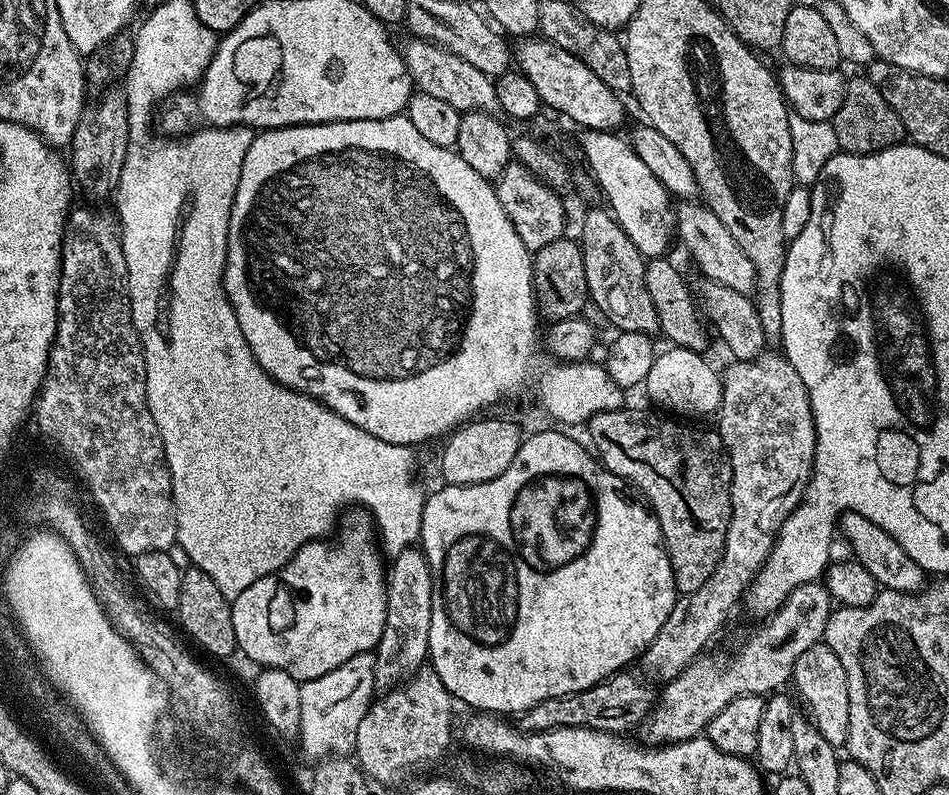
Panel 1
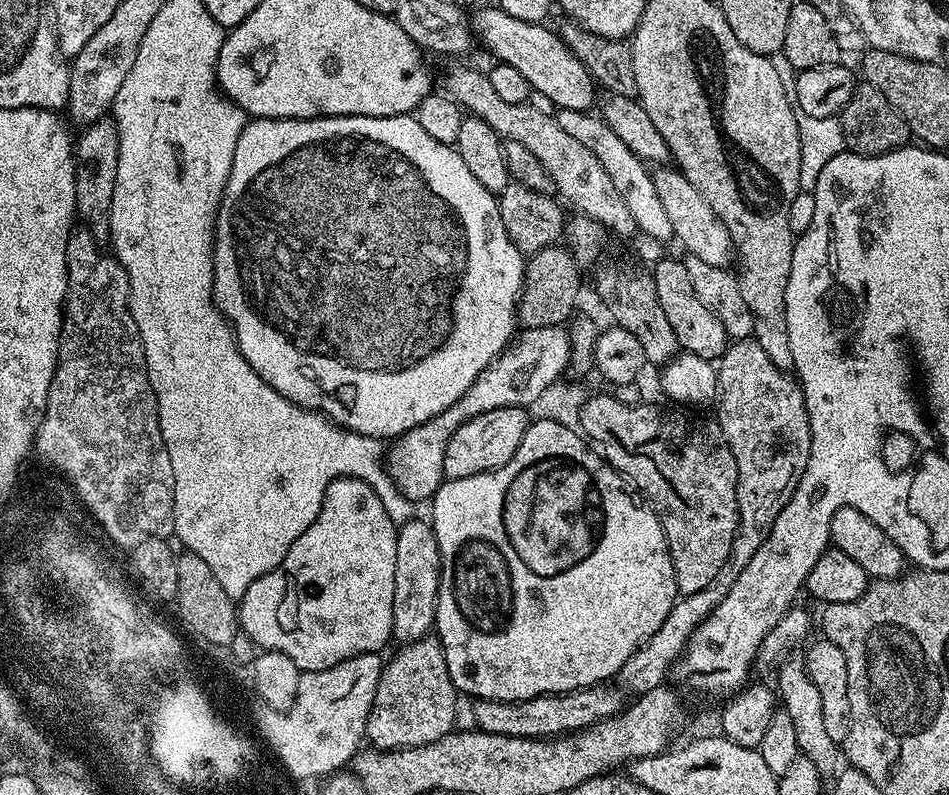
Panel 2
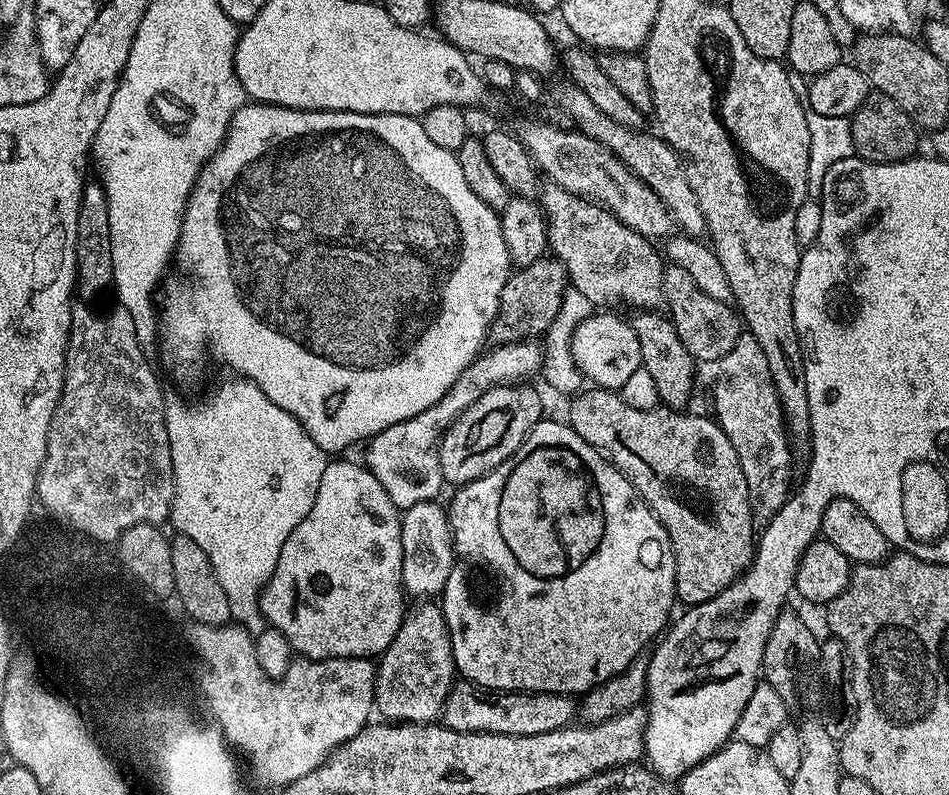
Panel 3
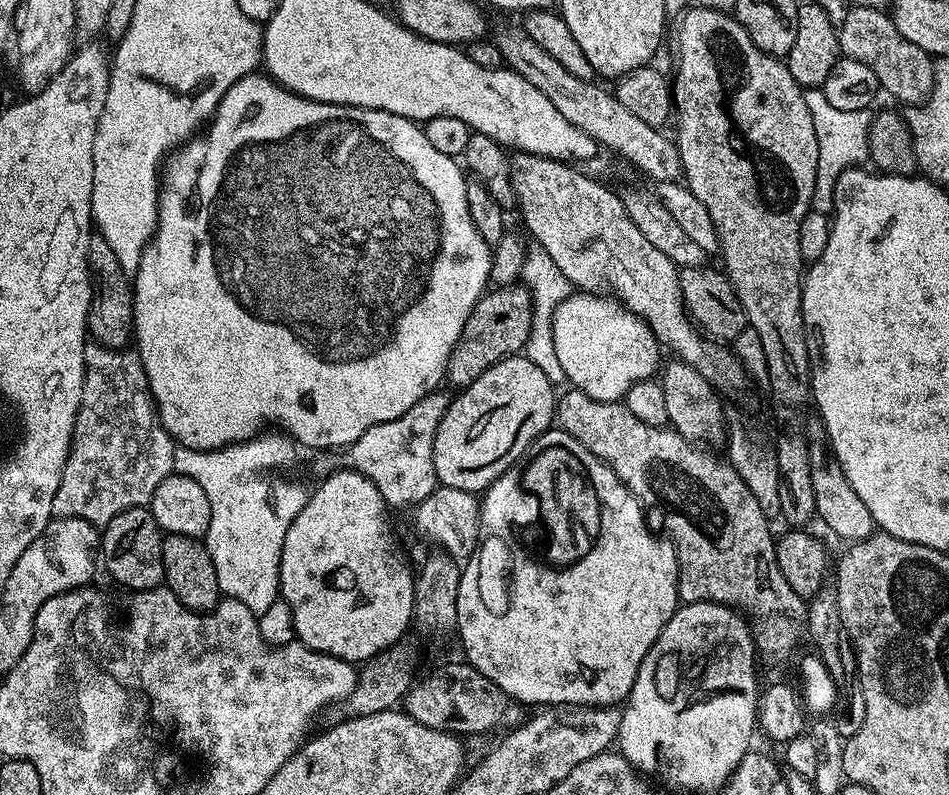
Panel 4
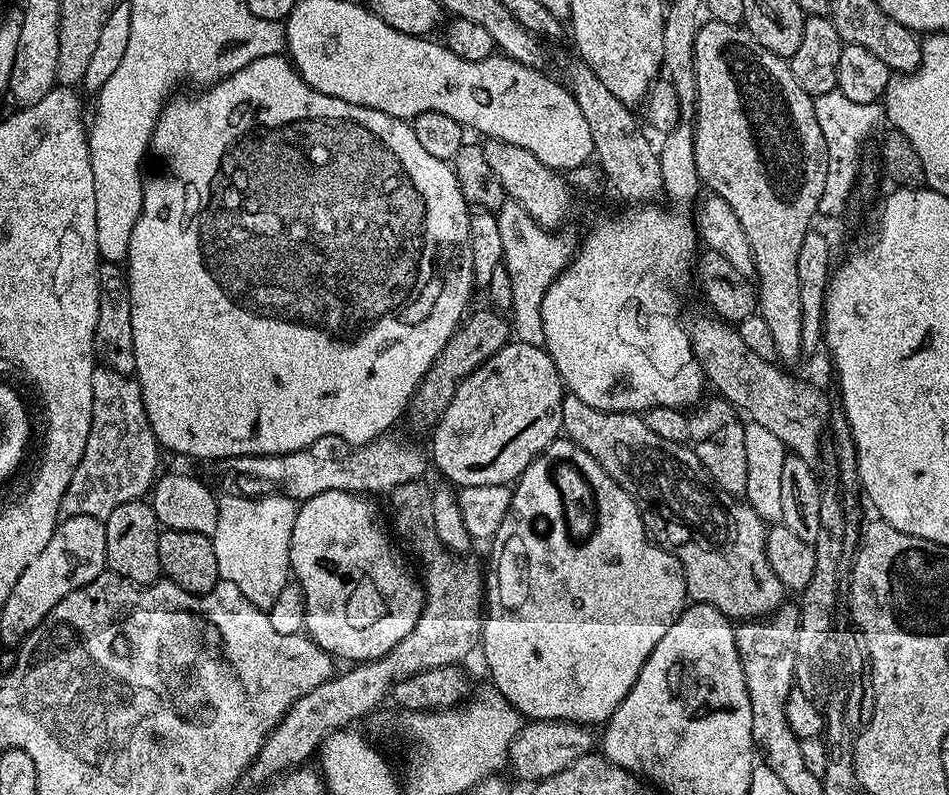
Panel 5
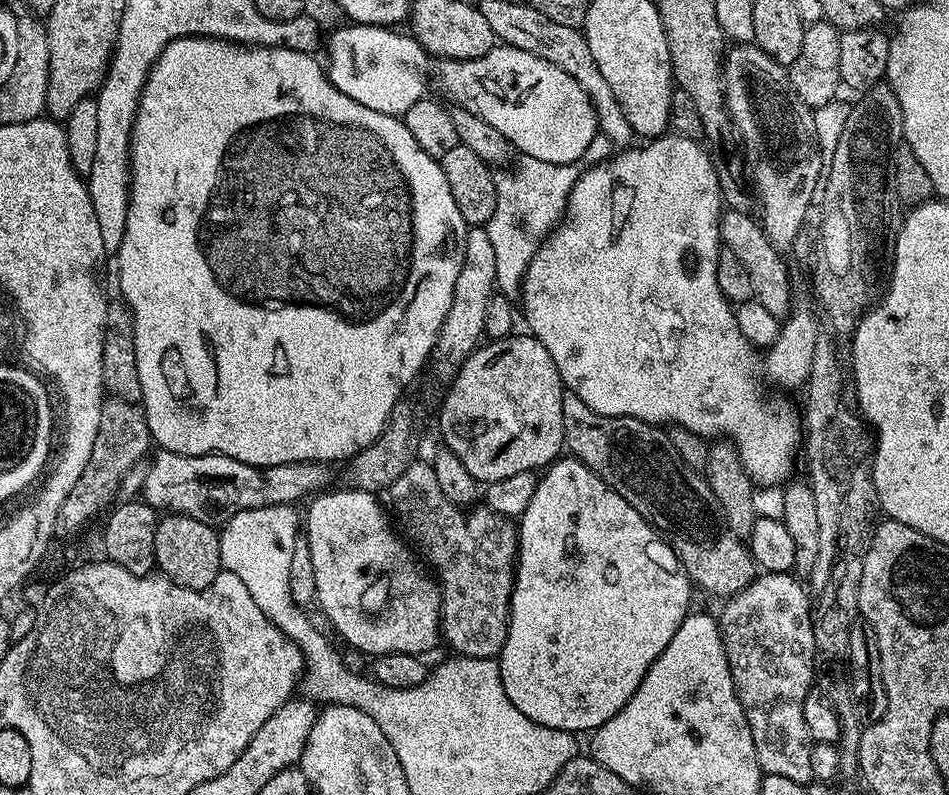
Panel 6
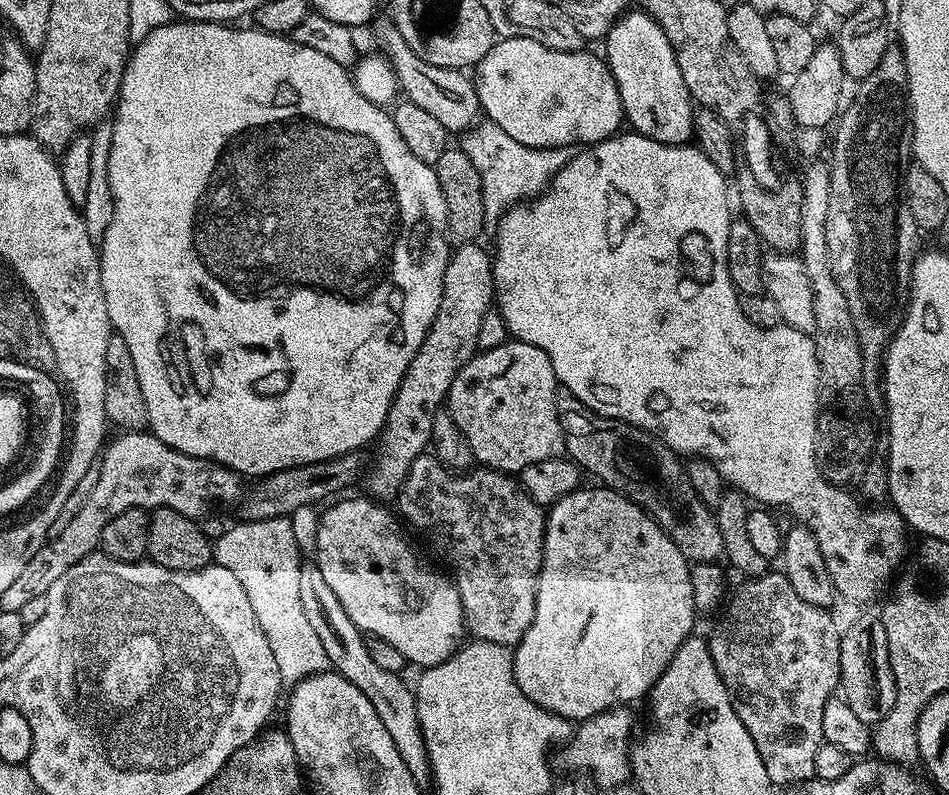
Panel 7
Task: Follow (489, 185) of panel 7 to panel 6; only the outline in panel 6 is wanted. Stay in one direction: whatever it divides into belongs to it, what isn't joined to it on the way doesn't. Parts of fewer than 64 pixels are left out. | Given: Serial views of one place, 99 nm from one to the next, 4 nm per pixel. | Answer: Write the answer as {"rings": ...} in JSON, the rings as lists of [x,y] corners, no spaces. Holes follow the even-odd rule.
{"rings":[[[523,157],[513,172],[500,170],[496,178],[496,209],[486,225],[490,246],[494,246],[495,287],[499,295],[519,301],[524,275],[540,245],[564,218],[564,209],[582,171],[579,163],[555,164],[538,162],[538,158]]]}

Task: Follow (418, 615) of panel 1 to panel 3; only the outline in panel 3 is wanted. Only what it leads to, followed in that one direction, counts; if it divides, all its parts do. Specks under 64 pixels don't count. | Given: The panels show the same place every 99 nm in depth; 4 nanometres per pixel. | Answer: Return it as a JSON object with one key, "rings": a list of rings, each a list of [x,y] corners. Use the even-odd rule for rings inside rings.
{"rings":[[[427,500],[426,502],[418,502],[418,506],[410,506],[409,508],[403,509],[402,515],[400,517],[400,529],[402,530],[402,582],[404,583],[405,593],[409,597],[418,596],[414,598],[432,598],[441,591],[442,584],[441,581],[445,579],[446,569],[449,567],[450,561],[454,556],[454,545],[452,542],[452,528],[448,525],[448,514],[443,507],[439,508],[439,503]]]}

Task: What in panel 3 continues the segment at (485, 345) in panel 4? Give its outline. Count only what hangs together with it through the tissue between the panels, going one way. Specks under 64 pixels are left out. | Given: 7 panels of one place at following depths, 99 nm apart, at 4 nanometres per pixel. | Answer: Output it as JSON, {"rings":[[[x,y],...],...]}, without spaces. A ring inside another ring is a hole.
{"rings":[[[545,258],[525,268],[516,268],[509,275],[506,286],[502,286],[500,309],[490,329],[491,343],[513,344],[547,332],[550,322],[556,320],[569,284],[568,273],[555,258]]]}

